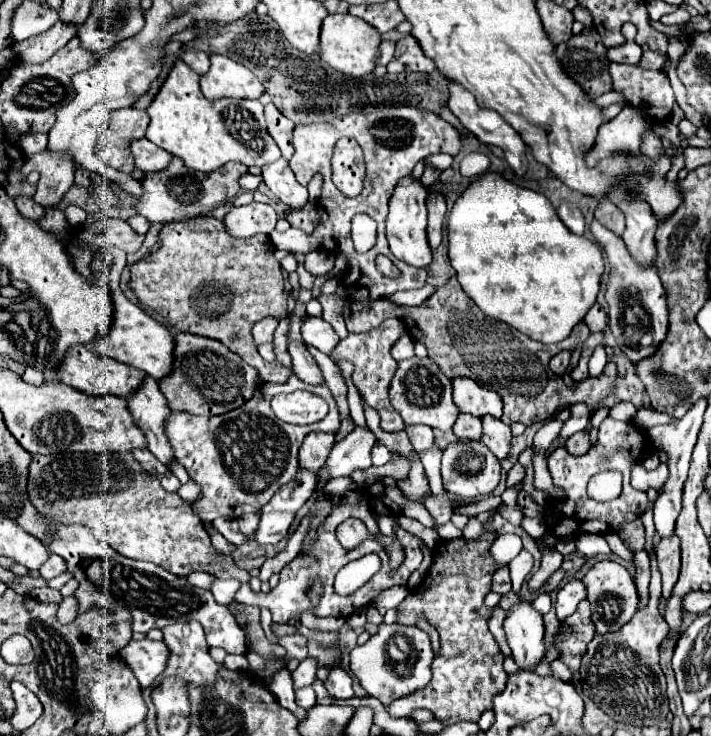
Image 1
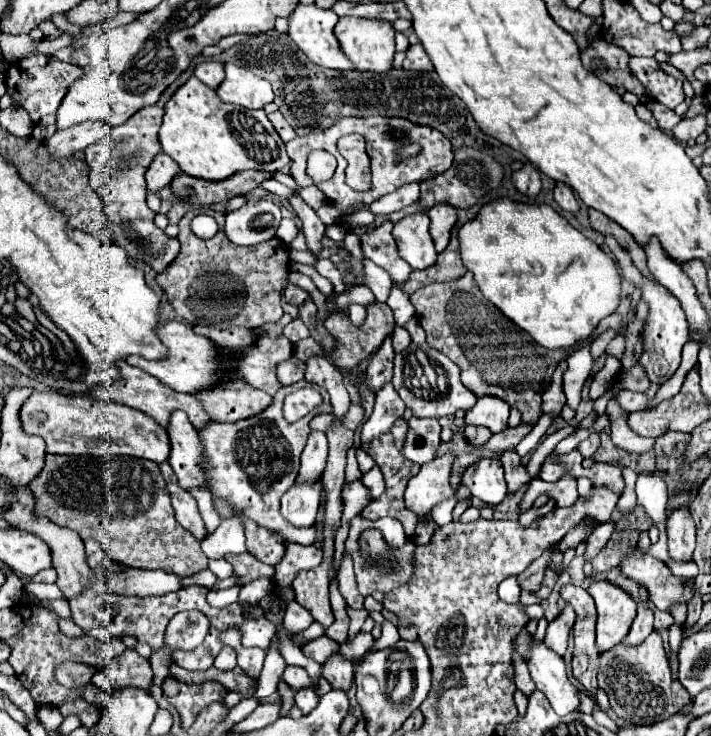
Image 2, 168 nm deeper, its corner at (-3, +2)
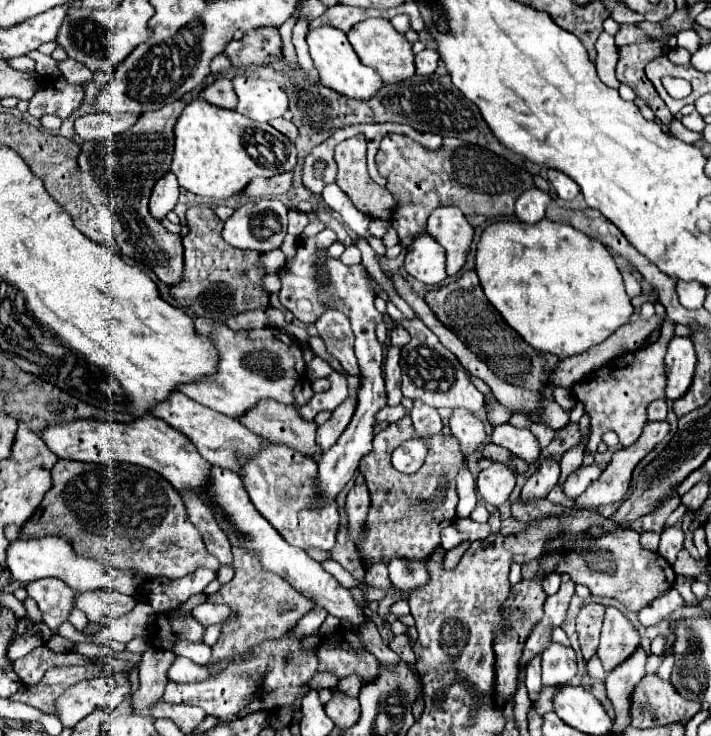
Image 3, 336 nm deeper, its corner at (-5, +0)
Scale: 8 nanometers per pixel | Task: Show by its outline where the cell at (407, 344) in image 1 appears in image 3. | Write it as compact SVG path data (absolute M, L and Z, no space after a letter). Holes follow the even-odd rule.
M395 324L391 330L391 344L393 346L405 346L407 342L409 342L409 332L403 326Z

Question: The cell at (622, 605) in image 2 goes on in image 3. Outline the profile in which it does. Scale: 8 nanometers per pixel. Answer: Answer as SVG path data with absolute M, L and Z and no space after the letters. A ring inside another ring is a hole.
M609 606L603 622L599 652L597 652L605 672L611 672L619 664L623 664L637 648L639 648L637 630L617 608Z

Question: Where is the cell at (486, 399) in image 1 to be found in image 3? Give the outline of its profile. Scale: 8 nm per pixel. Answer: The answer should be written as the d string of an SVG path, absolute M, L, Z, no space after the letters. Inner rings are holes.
M511 424L493 426L491 442L507 448L509 452L513 452L517 458L525 460L527 464L537 462L539 456L541 456L539 442L529 428L513 428Z

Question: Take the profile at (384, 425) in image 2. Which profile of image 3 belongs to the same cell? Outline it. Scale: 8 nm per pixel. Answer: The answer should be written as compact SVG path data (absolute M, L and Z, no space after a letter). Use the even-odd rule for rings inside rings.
M389 346L385 356L385 386L389 396L389 406L397 406L403 398L401 394L401 368L399 368L399 346Z

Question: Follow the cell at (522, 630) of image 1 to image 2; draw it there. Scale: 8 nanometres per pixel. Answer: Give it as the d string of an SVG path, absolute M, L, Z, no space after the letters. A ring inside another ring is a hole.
M529 640L529 660L527 668L537 690L541 690L551 702L559 716L577 710L577 686L573 686L565 674L565 662L557 652L549 650L545 640Z

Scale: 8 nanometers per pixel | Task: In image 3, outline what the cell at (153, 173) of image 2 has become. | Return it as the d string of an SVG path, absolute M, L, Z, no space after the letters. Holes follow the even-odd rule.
M169 172L167 176L163 176L163 180L157 180L151 200L149 200L149 212L155 220L163 220L177 204L179 198L179 184L175 180L175 174Z

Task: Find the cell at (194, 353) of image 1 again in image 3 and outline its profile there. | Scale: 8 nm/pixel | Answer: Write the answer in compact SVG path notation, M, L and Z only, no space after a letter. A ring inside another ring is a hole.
M263 400L259 408L253 408L247 416L243 416L241 424L269 442L285 444L297 452L303 452L303 456L315 458L321 454L321 448L315 442L317 424L305 422L295 406Z

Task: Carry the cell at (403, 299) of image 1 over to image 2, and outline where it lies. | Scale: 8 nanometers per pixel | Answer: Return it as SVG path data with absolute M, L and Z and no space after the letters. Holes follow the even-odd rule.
M393 286L391 288L389 298L387 298L387 304L389 304L389 308L395 314L397 326L405 326L415 316L415 310L413 310L413 304L409 300L409 294L403 292L399 286Z

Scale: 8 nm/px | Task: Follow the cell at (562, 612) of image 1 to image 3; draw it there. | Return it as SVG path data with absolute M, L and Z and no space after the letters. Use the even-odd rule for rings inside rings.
M551 642L551 646L541 656L543 686L565 686L575 678L575 674L577 674L575 652L557 642Z

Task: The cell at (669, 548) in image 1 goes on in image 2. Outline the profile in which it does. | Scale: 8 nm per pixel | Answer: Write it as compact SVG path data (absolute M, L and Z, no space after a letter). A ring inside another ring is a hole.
M677 508L667 520L669 556L677 562L687 562L695 550L695 522L689 510Z

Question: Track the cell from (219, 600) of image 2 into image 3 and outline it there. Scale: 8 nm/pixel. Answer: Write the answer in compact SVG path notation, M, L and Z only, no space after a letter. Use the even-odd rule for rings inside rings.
M203 602L203 604L199 604L193 612L193 618L199 622L199 624L203 624L203 626L211 626L211 624L221 624L229 614L231 614L231 610L225 606L225 604L207 604L207 602Z

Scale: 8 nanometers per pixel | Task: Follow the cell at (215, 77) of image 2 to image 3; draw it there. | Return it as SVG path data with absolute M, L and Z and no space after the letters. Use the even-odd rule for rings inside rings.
M219 76L209 88L205 88L201 92L201 98L217 108L235 110L235 106L237 106L237 94L233 90L233 84L231 84L231 80L227 80L223 76Z

